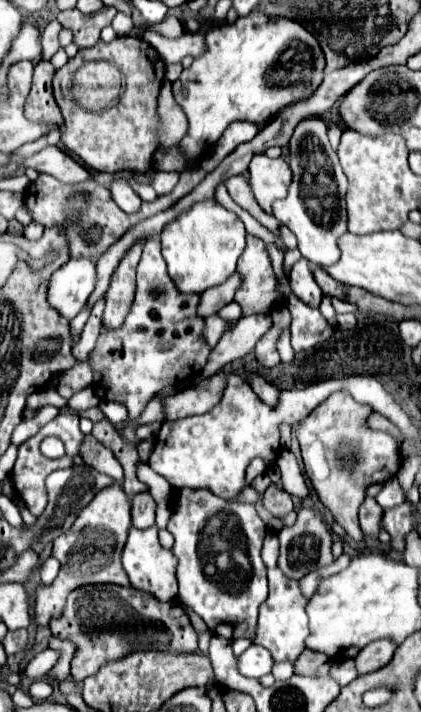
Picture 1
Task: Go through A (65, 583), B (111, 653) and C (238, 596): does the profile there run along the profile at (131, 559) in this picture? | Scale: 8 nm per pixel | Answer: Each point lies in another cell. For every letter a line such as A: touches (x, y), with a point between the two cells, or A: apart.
A: touches (121, 556)
B: touches (150, 594)
C: touches (175, 570)

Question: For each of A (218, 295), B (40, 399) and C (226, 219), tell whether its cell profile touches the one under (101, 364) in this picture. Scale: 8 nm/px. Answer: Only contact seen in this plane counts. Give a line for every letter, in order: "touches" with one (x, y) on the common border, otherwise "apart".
A: touches (197, 308)
B: apart
C: touches (169, 274)

